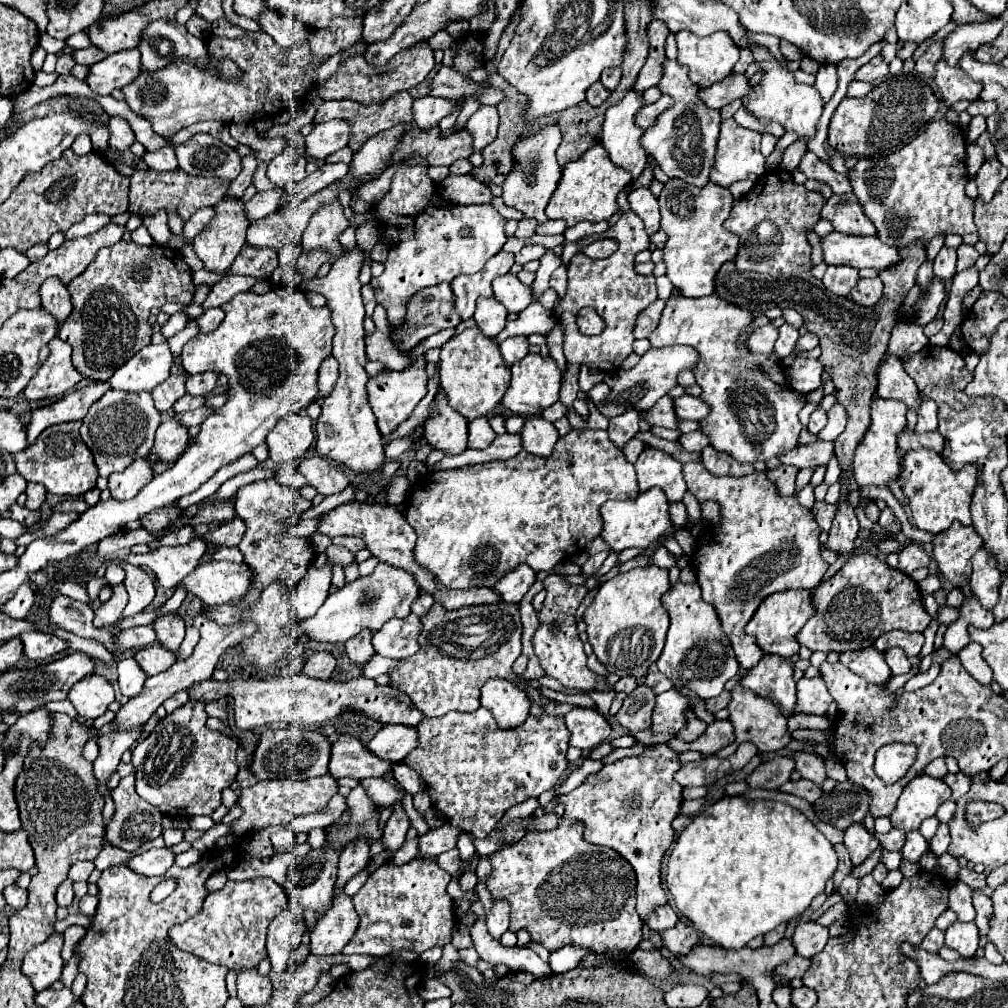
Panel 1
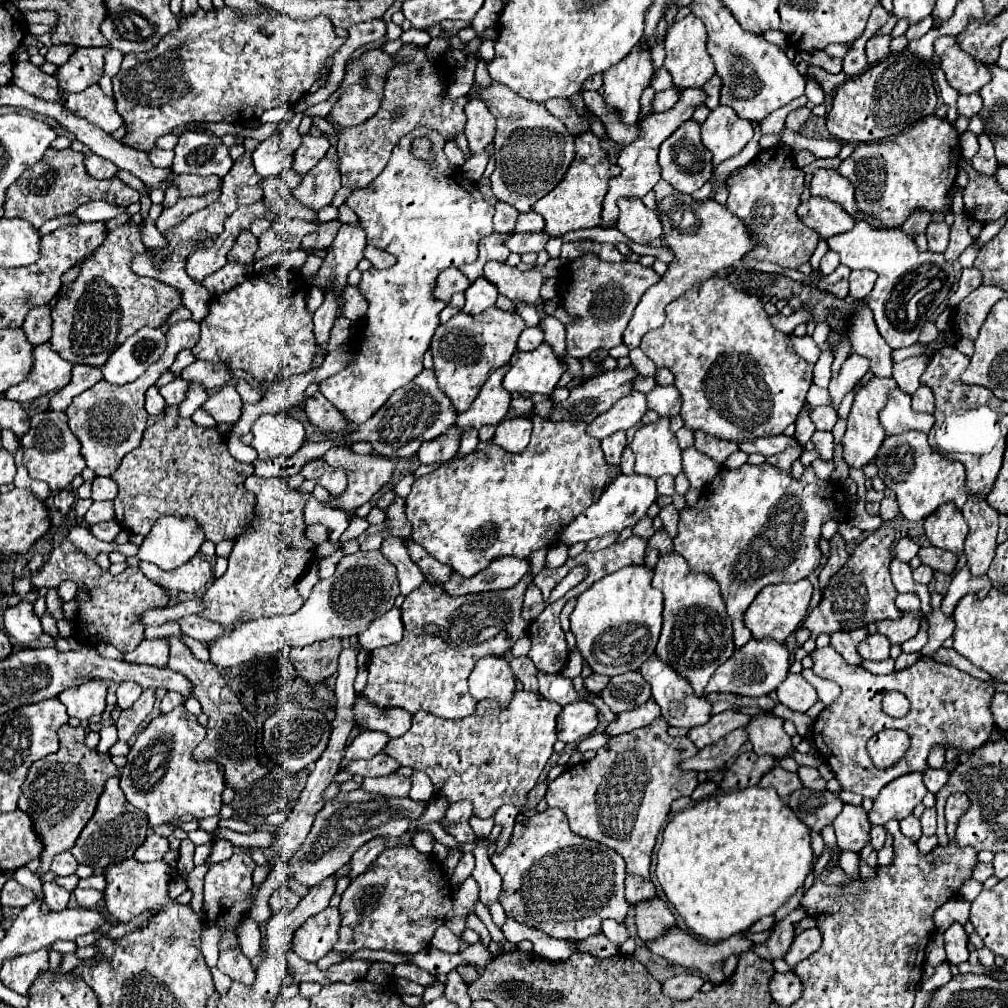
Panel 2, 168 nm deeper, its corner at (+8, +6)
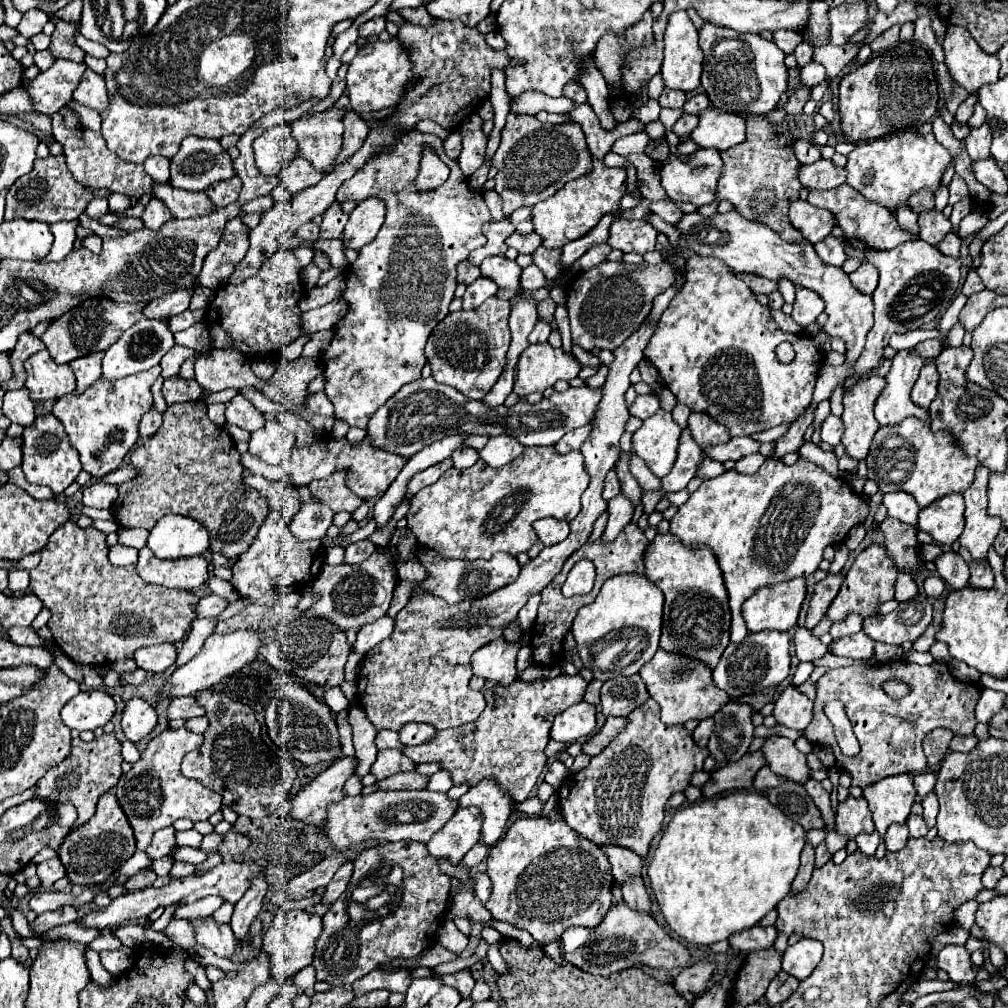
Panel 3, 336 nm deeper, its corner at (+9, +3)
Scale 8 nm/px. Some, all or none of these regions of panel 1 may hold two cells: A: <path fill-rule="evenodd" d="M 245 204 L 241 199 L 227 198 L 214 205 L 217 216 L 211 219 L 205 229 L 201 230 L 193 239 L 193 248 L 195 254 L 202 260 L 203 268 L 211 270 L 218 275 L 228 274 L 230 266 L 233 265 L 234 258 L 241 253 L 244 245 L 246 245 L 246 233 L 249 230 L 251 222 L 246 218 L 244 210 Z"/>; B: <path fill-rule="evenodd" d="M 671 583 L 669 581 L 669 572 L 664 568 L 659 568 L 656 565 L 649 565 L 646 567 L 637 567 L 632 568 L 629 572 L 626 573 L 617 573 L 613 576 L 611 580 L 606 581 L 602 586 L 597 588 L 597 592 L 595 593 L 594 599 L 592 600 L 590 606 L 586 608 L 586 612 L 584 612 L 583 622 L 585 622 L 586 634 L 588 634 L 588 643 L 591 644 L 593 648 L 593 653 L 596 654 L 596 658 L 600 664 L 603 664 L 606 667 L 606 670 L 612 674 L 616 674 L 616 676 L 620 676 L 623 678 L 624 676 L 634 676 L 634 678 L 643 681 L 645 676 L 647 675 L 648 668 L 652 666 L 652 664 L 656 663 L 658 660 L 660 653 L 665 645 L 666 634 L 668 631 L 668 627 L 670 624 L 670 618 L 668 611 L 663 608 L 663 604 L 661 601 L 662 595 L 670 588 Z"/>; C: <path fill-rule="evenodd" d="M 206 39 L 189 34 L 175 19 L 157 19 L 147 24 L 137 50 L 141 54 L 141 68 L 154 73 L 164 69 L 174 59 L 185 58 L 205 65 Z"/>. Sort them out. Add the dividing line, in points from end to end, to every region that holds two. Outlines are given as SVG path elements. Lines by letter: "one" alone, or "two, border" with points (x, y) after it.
A: one
B: one
C: one

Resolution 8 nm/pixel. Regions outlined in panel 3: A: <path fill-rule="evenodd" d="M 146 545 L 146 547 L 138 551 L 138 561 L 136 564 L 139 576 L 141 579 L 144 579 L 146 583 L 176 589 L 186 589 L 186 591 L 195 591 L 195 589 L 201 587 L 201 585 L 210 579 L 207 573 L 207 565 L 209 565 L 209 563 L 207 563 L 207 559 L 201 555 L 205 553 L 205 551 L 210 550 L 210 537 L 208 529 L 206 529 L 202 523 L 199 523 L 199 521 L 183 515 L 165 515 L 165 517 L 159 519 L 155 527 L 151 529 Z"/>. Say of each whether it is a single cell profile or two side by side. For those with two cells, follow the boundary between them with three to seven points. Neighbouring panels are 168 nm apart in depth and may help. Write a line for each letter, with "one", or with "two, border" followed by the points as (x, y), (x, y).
A: two, border (148, 546), (155, 555), (161, 558), (200, 555)

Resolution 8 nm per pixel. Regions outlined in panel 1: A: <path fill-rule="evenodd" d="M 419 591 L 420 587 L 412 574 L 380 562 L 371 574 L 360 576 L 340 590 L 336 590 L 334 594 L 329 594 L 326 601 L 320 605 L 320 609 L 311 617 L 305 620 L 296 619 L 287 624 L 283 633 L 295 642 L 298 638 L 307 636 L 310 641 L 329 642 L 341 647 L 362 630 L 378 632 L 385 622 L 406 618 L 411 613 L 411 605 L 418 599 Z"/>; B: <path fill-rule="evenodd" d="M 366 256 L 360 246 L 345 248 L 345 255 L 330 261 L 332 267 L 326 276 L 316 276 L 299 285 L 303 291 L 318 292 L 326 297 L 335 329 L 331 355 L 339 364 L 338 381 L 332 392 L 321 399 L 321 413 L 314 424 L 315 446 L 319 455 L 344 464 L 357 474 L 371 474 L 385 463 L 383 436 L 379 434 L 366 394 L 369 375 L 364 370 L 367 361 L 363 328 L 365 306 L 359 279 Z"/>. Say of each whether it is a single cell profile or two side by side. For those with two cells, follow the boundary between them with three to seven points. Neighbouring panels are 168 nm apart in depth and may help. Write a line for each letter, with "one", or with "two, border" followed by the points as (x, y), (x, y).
A: one
B: one

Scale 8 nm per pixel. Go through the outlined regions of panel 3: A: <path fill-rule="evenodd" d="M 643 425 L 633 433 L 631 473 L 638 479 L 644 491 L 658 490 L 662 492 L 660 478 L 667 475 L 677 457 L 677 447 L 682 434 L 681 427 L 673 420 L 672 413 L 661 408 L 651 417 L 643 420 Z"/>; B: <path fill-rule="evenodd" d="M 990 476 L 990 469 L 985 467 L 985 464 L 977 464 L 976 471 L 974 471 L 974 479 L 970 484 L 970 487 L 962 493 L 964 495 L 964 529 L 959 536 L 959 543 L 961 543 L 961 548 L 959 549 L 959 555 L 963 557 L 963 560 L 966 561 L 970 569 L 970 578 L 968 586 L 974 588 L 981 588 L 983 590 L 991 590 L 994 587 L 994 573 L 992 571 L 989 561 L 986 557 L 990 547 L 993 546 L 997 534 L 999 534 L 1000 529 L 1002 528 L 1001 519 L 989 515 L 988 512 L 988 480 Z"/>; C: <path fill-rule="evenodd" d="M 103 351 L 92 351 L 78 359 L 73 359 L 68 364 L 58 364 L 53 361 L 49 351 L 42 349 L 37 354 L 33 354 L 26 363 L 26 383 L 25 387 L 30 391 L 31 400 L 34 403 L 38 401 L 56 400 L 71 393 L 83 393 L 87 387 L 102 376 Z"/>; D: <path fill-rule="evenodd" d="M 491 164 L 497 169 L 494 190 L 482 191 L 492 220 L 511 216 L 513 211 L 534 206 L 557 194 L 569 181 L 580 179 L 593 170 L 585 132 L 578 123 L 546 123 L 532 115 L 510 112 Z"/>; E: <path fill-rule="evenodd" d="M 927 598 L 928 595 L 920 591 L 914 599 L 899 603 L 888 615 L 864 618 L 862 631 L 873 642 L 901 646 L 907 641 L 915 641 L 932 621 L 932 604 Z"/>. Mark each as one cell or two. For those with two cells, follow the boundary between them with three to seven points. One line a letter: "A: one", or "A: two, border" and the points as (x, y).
A: two, border (632, 454), (638, 455), (646, 466), (659, 478)
B: two, border (961, 546), (964, 546), (975, 558), (985, 558)
C: two, border (67, 364), (70, 366), (75, 378), (75, 391)
D: two, border (494, 189), (500, 196), (501, 207), (506, 215)
E: one

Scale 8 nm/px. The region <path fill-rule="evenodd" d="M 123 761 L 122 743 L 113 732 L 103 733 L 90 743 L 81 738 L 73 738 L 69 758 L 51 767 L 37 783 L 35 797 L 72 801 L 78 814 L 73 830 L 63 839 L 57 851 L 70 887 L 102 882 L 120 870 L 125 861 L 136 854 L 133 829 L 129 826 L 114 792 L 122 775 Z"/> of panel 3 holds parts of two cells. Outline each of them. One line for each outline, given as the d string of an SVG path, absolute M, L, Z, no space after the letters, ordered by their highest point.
M103 733L101 737L95 737L90 743L81 738L72 739L72 749L69 758L55 765L43 775L36 786L35 797L46 800L72 801L78 818L73 828L83 825L95 814L99 798L109 790L114 790L122 773L123 763L122 743L116 739L114 733Z
M114 790L107 791L99 798L95 814L83 825L73 828L63 839L57 852L71 884L70 887L102 882L109 875L120 870L125 861L136 854L133 829L129 826L125 813L121 810Z

